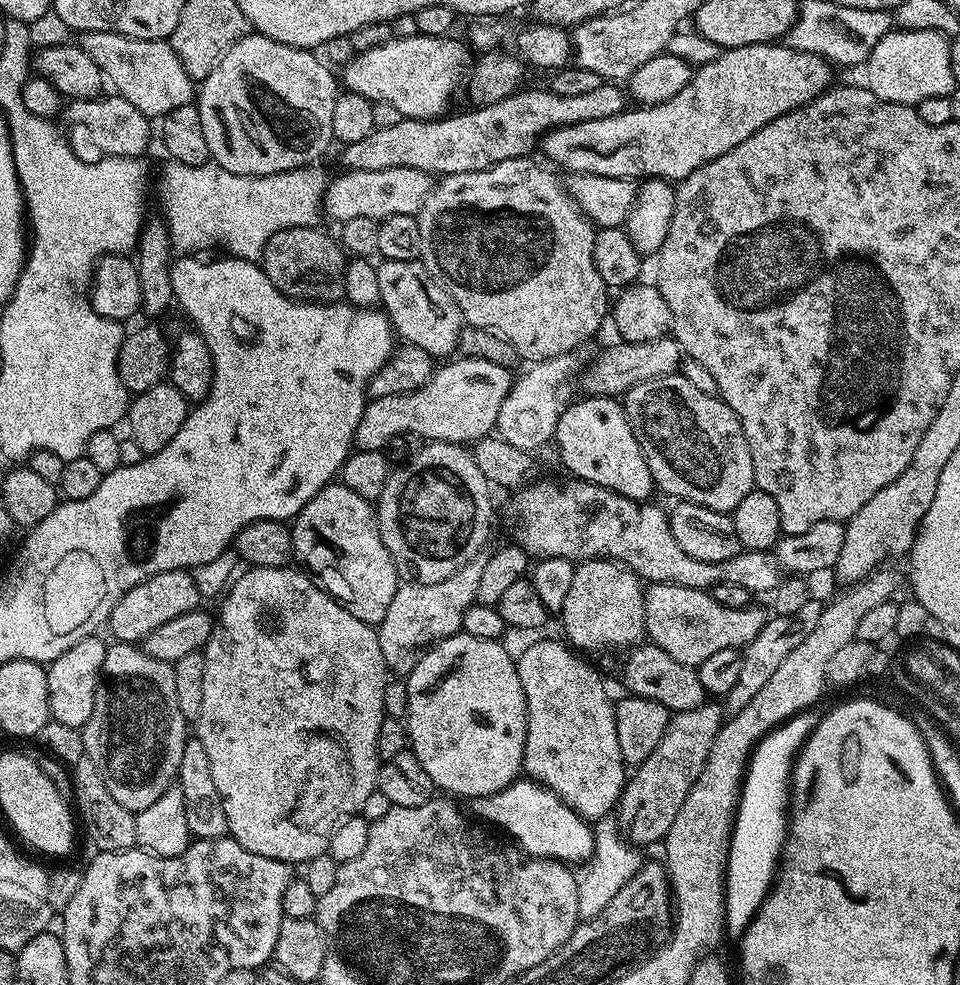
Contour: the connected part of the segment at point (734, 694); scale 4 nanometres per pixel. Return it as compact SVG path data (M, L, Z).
M810 598L794 614L772 614L765 619L762 630L758 630L758 638L754 638L754 642L743 648L742 670L736 684L730 689L730 694L723 697L723 707L729 713L742 710L742 706L746 706L746 702L751 702L754 694L758 694L758 690L766 686L766 681L774 675L774 670L778 670L779 664L810 635L810 630L814 630L814 626L818 626L818 618L822 618L823 609L824 604L821 601Z

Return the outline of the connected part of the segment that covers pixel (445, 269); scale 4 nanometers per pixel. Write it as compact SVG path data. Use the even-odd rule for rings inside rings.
M532 158L507 160L498 162L498 166L490 166L486 170L437 179L434 187L429 191L426 202L420 207L418 219L422 234L420 260L454 298L458 310L464 315L465 325L469 328L490 328L493 332L500 333L512 343L514 350L518 350L518 354L525 361L539 362L571 353L583 340L590 339L599 330L603 320L605 323L610 312L610 289L602 282L601 276L598 275L598 268L594 266L596 228L592 221L584 217L562 180L560 184L559 178L554 173L547 172L540 164L535 164Z

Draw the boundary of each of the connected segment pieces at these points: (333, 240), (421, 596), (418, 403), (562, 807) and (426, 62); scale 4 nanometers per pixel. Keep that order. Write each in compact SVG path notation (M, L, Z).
M298 226L297 228L287 228L278 230L266 242L264 255L262 257L262 267L265 274L278 286L278 290L284 296L290 296L297 302L336 302L344 296L344 266L346 263L346 253L337 237L328 232L323 232L320 226Z
M477 558L466 562L450 578L433 584L404 582L397 587L394 599L386 610L386 618L378 626L376 637L382 646L384 666L397 677L407 677L420 657L432 645L456 635L464 627L464 615L468 607L476 603L478 581L482 578L485 561Z
M452 358L435 369L432 378L427 380L418 390L406 394L383 396L377 400L369 399L364 405L362 422L358 422L355 447L359 450L387 449L390 438L394 434L413 432L422 437L425 442L443 442L472 446L484 436L493 435L498 422L498 410L502 410L502 402L506 402L506 394L512 389L513 373L507 368L498 366L495 362L486 362L482 358Z
M517 778L511 784L507 784L500 792L489 796L477 796L471 801L473 817L481 816L492 824L497 824L504 832L513 836L515 843L521 852L530 856L539 856L541 860L558 860L569 866L583 865L590 861L595 850L595 834L593 825L583 820L570 806L562 802L553 792L544 785L536 783L527 778Z
M417 35L401 40L387 40L382 46L358 52L351 62L343 65L343 87L349 92L362 94L373 102L390 102L390 106L402 110L407 119L435 120L449 111L452 80L463 81L470 64L469 45L465 41L464 45L462 41L452 39Z

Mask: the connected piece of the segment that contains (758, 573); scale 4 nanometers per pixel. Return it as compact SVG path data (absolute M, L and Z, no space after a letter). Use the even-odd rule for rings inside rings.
M537 478L531 484L525 485L515 493L516 508L520 511L520 518L516 522L515 543L519 544L529 557L566 558L573 562L585 560L599 560L607 558L618 560L621 564L636 573L641 581L648 584L677 584L691 588L711 590L718 582L738 582L738 586L746 586L746 590L753 594L770 594L780 585L782 569L776 562L772 552L749 552L741 550L737 556L726 562L711 564L698 562L698 558L690 558L668 525L665 509L655 508L652 502L631 500L614 490L606 490L597 484L585 480L567 478L568 480L544 480Z

